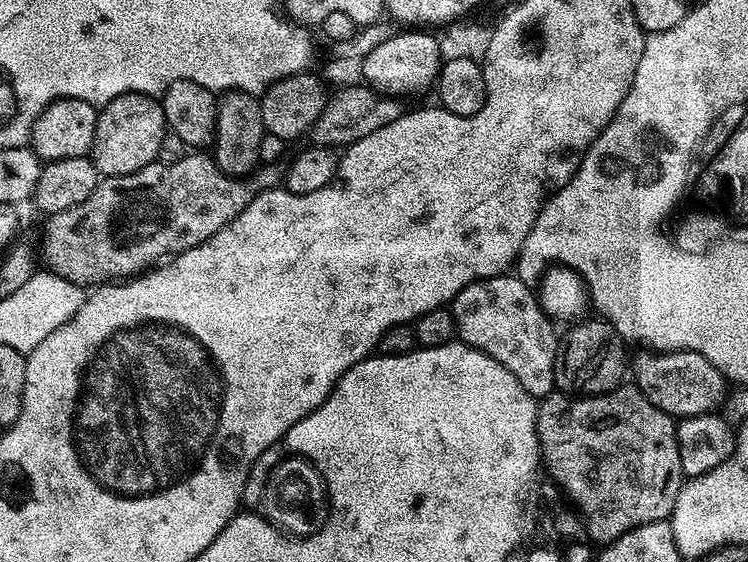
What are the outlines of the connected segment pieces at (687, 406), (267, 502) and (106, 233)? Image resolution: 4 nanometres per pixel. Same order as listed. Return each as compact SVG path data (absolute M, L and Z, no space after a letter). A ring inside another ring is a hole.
M640 350L636 361L630 368L636 371L635 387L654 406L673 418L715 413L724 400L724 375L710 361L697 352L662 352L659 350Z
M300 454L281 459L266 482L262 501L263 515L287 535L303 538L312 535L324 525L329 507L328 489L325 488L315 464Z
M186 154L178 162L170 162L169 164L153 162L147 164L146 166L142 166L142 170L134 170L134 174L105 176L97 183L96 189L90 194L90 198L86 198L86 202L78 202L78 206L70 206L70 210L51 213L51 215L45 219L48 221L44 224L44 260L48 263L45 264L47 271L58 274L62 278L66 278L70 282L81 286L103 286L109 282L120 282L125 278L131 278L137 274L143 273L145 270L151 269L153 265L163 261L165 258L177 256L179 252L185 252L194 246L198 246L202 242L206 242L214 233L226 227L238 214L242 214L242 210L246 210L246 206L259 192L267 192L269 188L275 188L281 183L281 169L276 169L279 167L260 166L251 173L250 178L237 178L228 176L227 173L222 171L211 155L204 155L208 154Z

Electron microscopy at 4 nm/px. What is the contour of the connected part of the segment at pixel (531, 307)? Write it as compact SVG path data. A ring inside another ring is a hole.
M505 274L502 276L491 276L485 280L476 280L470 286L466 286L456 295L451 305L456 323L457 337L471 348L482 350L494 362L506 366L518 382L534 398L543 398L556 388L556 345L558 343L558 332L552 329L553 321L547 313L540 308L537 293L529 285L523 284L519 276Z

